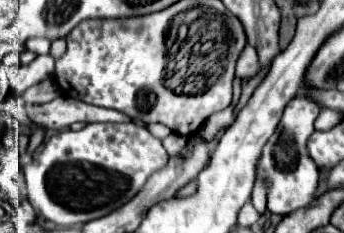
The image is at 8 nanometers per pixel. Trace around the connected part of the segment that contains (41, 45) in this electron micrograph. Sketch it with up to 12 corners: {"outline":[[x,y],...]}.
{"outline":[[45,37],[27,41],[27,49],[35,55],[51,51],[51,41]]}

